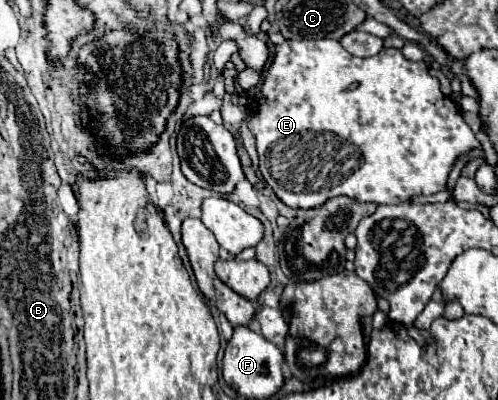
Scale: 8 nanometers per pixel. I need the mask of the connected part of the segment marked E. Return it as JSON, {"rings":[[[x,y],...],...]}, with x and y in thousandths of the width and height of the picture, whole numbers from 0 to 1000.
{"rings":[[[578,98],[566,113],[558,113],[550,153],[534,178],[526,228],[518,248],[510,248],[506,258],[498,318],[514,343],[514,373],[522,388],[522,433],[530,453],[550,473],[554,493],[586,523],[631,523],[655,508],[663,493],[679,493],[679,488],[695,488],[703,498],[715,498],[727,508],[739,503],[755,513],[807,508],[827,488],[867,488],[896,468],[900,433],[908,428],[912,408],[928,388],[936,388],[948,373],[964,373],[964,353],[956,348],[948,323],[932,308],[920,263],[884,228],[880,198],[859,183],[859,163],[851,153],[819,153],[811,148],[803,123],[767,123],[751,143],[723,148],[703,138],[675,98]]]}

